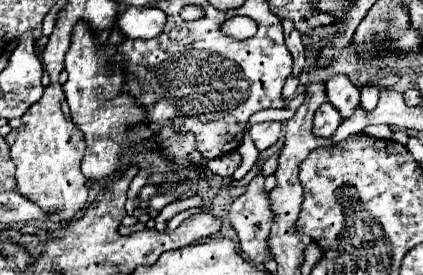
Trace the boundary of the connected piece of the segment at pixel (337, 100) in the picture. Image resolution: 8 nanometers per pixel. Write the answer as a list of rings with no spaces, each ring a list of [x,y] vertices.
[[[332,74],[324,82],[324,86],[326,86],[328,102],[338,108],[342,118],[350,116],[352,110],[356,108],[356,104],[360,104],[360,90],[344,74]]]

